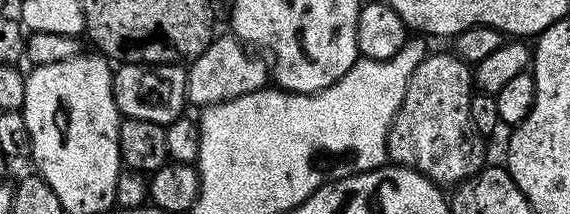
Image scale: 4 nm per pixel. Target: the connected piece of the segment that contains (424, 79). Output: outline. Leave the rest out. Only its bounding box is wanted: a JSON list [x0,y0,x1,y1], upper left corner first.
[387,51,485,186]

